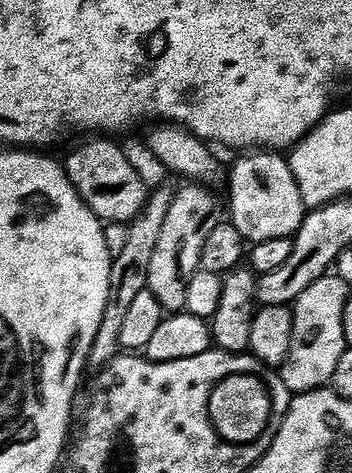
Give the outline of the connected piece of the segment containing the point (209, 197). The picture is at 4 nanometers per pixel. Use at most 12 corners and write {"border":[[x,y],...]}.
{"border":[[175,188],[152,250],[146,288],[163,310],[184,310],[215,190]]}

